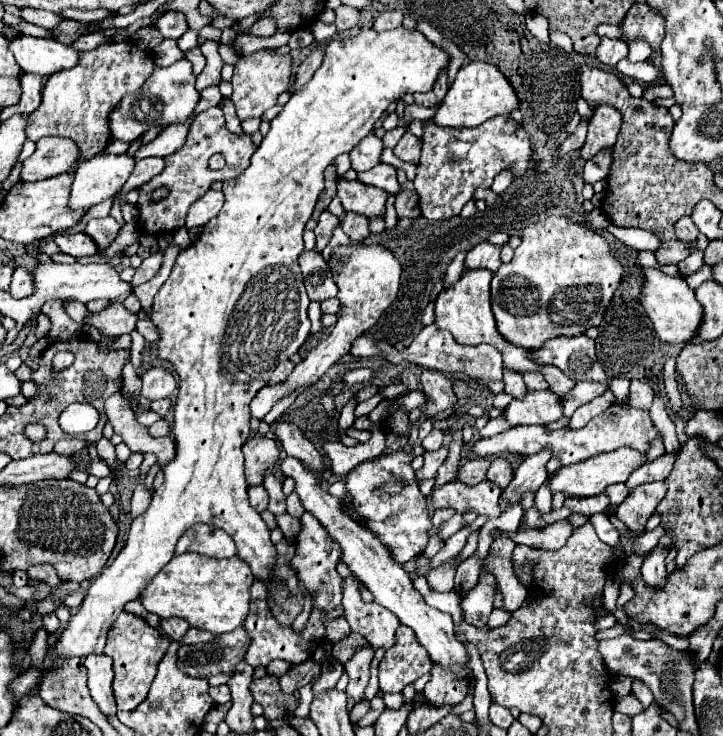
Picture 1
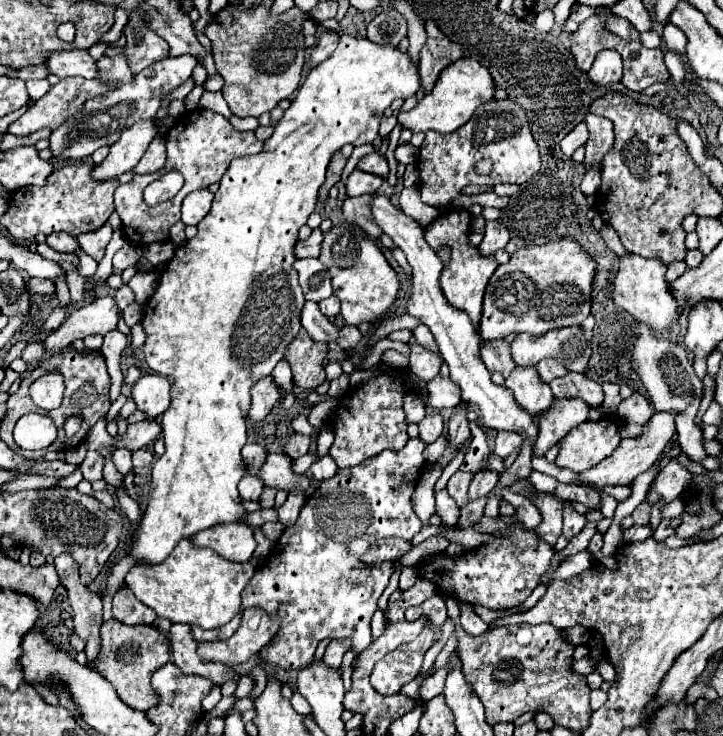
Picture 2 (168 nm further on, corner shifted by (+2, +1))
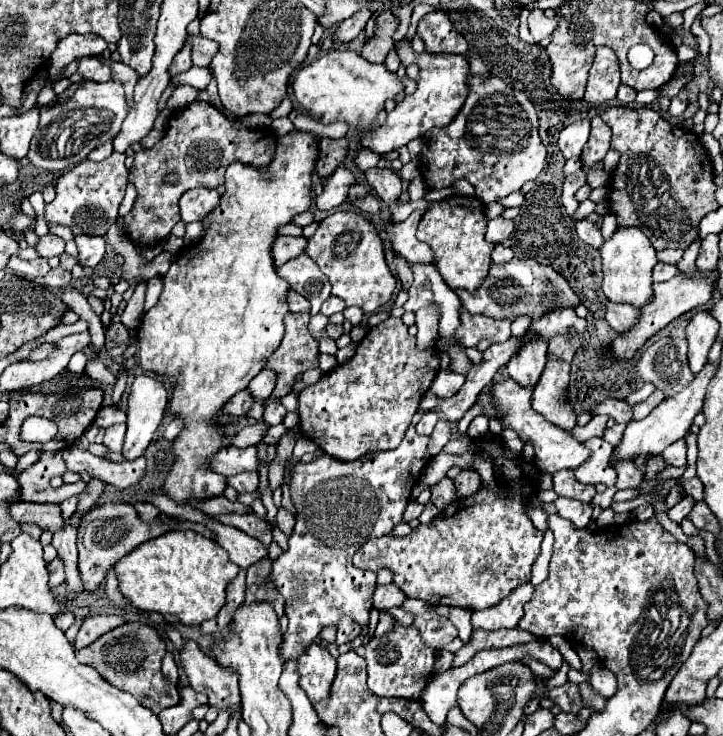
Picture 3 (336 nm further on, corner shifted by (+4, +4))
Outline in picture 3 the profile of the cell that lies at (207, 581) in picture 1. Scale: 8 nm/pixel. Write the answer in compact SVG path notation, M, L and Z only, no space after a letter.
M168 531L150 539L122 557L114 569L120 579L120 591L136 609L172 613L184 625L200 625L206 619L214 619L226 603L226 587L240 571L220 545L196 531Z

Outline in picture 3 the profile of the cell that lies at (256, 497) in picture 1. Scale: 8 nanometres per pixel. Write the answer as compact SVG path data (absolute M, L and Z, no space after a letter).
M238 473L228 477L228 485L232 485L238 493L248 493L258 489L258 473Z

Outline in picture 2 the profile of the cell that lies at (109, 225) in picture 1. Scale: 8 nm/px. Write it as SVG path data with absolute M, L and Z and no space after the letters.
M104 224L102 230L94 230L94 232L86 232L86 234L78 236L78 244L88 256L92 256L96 262L100 262L110 238L112 238L112 226Z

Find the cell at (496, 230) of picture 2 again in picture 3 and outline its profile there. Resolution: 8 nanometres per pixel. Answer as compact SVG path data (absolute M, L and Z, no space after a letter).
M496 217L492 221L488 221L488 231L486 231L486 241L488 243L502 243L504 239L508 239L508 235L514 229L514 221Z

